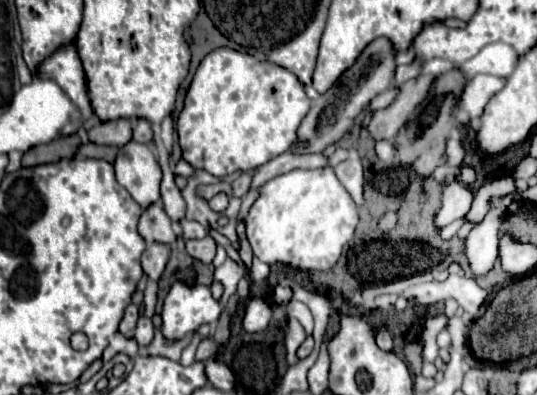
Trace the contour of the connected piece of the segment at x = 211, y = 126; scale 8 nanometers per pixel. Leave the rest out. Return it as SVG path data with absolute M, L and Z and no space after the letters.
M218 48L200 62L188 88L184 110L180 112L176 122L182 158L194 168L206 170L212 176L228 176L238 170L256 170L268 160L290 150L296 138L296 130L308 110L310 98L306 96L302 82L290 70L266 60L260 62L232 48Z

